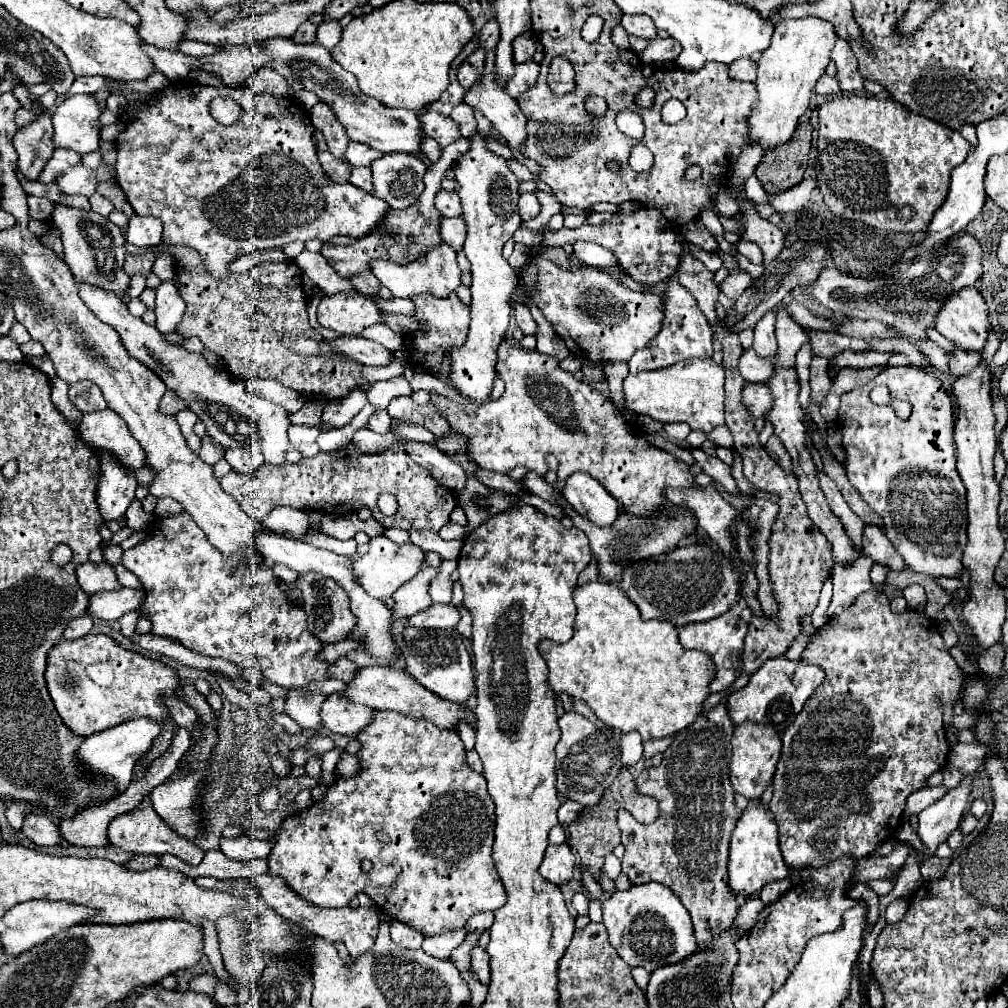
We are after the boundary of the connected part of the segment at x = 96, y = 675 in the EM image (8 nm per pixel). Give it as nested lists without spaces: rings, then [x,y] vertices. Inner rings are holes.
[[[88,634],[78,640],[60,640],[60,644],[50,650],[50,656],[46,656],[46,686],[50,698],[64,724],[76,734],[90,736],[136,718],[152,718],[164,726],[150,752],[140,758],[144,764],[150,764],[170,748],[178,726],[170,722],[162,696],[178,696],[178,684],[180,680],[170,666],[124,650],[104,634]]]

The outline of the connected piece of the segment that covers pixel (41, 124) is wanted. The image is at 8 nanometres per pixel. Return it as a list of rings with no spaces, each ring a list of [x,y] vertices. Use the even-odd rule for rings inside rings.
[[[50,114],[38,116],[36,122],[22,126],[14,134],[12,144],[18,154],[18,168],[26,178],[36,180],[38,174],[42,172],[44,164],[50,160],[50,156],[54,152],[52,134],[54,134],[54,130],[52,130]]]

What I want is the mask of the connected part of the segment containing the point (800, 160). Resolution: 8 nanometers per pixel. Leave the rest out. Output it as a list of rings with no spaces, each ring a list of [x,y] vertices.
[[[800,124],[790,142],[772,148],[762,156],[754,176],[760,180],[760,184],[770,196],[784,192],[802,180],[802,174],[808,168],[810,142],[812,126],[804,128]]]

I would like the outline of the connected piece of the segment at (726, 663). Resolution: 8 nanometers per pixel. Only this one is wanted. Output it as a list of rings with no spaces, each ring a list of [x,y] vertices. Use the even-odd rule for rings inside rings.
[[[726,612],[718,618],[712,618],[708,622],[696,622],[696,624],[686,624],[680,628],[680,644],[688,650],[702,650],[712,656],[716,664],[716,678],[710,684],[712,692],[726,692],[732,682],[740,676],[742,672],[742,648],[744,648],[744,636],[748,632],[748,624],[736,614],[736,612]]]

